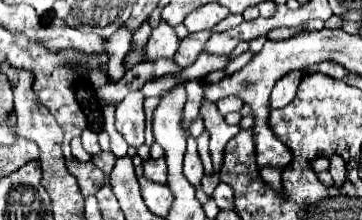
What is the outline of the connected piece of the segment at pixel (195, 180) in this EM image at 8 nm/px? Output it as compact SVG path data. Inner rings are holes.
M192 135L187 138L187 152L185 152L185 162L183 162L183 172L185 172L185 178L197 188L199 202L207 202L207 196L199 188L199 182L201 182L205 170L203 170L199 152L197 152L197 142L195 142L195 138Z

